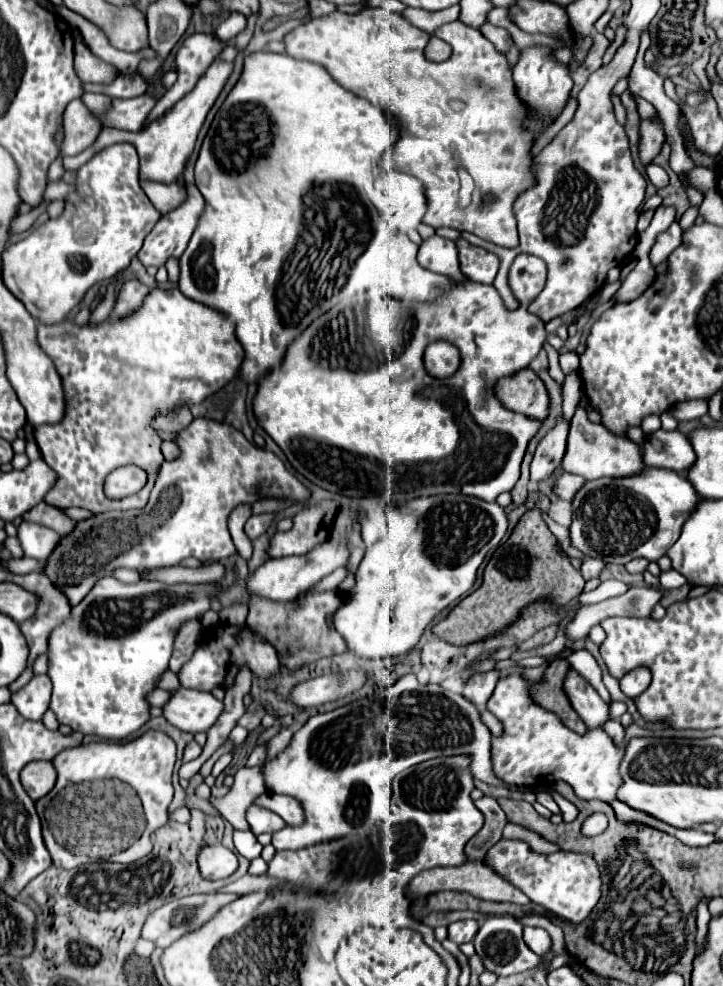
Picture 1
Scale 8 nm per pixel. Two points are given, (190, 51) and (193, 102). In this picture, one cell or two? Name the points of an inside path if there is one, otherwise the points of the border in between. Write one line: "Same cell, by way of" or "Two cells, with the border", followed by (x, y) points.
Two cells, with the border (142, 129), (148, 127), (153, 120), (161, 117), (165, 112), (168, 112), (182, 97), (191, 92), (197, 85), (199, 78), (217, 59)

